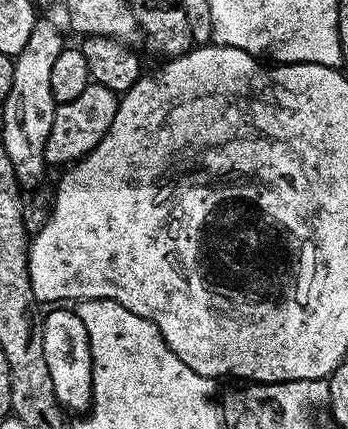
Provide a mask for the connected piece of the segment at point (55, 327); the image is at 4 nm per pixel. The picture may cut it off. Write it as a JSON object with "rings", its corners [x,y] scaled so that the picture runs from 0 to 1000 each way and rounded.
{"rings":[[[149,713],[129,727],[138,730],[129,737],[124,730],[109,762],[121,779],[121,825],[132,825],[132,853],[144,853],[144,890],[155,890],[155,918],[175,951],[198,963],[250,963],[264,937],[264,837],[247,760],[236,760],[204,716]]]}

